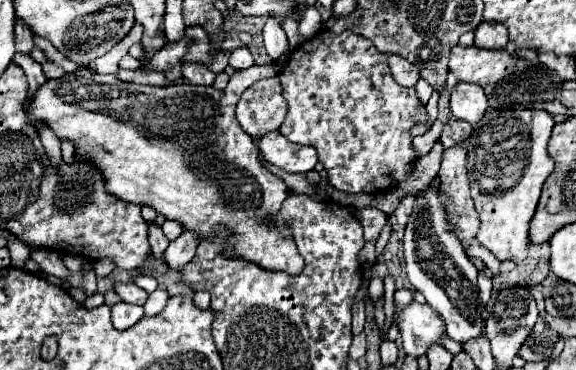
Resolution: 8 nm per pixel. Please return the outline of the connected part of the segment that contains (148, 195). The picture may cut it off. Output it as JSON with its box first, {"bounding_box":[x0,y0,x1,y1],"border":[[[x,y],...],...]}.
{"bounding_box":[25,62,303,274],"border":[[[269,62],[269,66],[255,64],[247,70],[235,72],[227,88],[217,90],[213,86],[193,84],[173,84],[165,88],[141,86],[123,82],[115,74],[97,74],[87,66],[81,66],[73,74],[65,72],[61,78],[47,80],[37,90],[37,96],[25,104],[25,110],[31,122],[43,120],[59,138],[71,140],[77,152],[89,156],[89,160],[105,172],[107,190],[113,196],[133,204],[149,204],[165,218],[179,220],[185,228],[199,232],[201,238],[213,236],[217,226],[225,224],[235,234],[225,254],[237,254],[239,258],[253,260],[261,268],[297,274],[303,268],[303,258],[299,256],[291,234],[287,228],[281,232],[277,226],[267,226],[267,218],[281,208],[289,188],[279,176],[271,174],[263,166],[255,140],[243,132],[235,118],[235,104],[241,92],[261,78],[275,76],[279,70],[277,62]]]}

